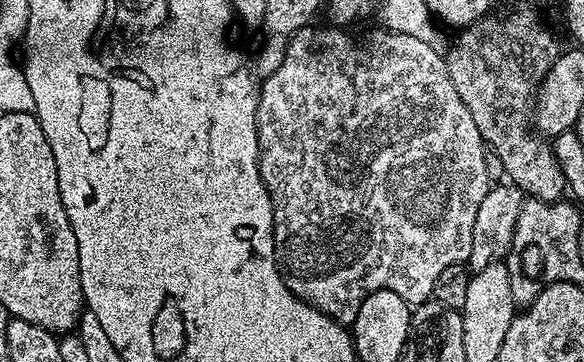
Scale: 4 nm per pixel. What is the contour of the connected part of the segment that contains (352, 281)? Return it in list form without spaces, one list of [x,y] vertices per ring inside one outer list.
[[[308,26],[297,30],[297,34],[293,34],[293,38],[285,50],[285,58],[281,58],[281,66],[277,66],[277,70],[273,70],[273,74],[265,77],[259,88],[259,105],[257,106],[257,114],[255,115],[257,138],[259,139],[259,173],[269,190],[269,198],[273,202],[275,261],[279,263],[279,273],[285,282],[285,286],[289,286],[289,290],[297,298],[301,298],[307,304],[312,304],[313,307],[321,310],[325,315],[332,316],[339,324],[350,326],[355,323],[357,310],[361,310],[361,302],[365,302],[365,298],[369,294],[373,294],[382,288],[385,290],[393,290],[393,294],[401,294],[403,301],[412,306],[426,304],[432,299],[434,283],[437,282],[437,278],[440,277],[440,273],[444,271],[445,266],[453,266],[460,262],[466,262],[469,258],[471,247],[473,246],[473,222],[477,219],[477,209],[481,207],[481,201],[485,199],[487,191],[493,187],[493,179],[491,180],[491,172],[487,169],[487,156],[489,160],[489,152],[481,138],[481,130],[477,130],[477,122],[473,122],[473,114],[469,114],[465,102],[461,102],[457,90],[453,90],[453,82],[449,78],[447,61],[439,50],[420,42],[420,40],[413,38],[412,35],[395,33],[388,30],[371,32],[368,36],[350,36],[347,33],[350,31],[344,30],[339,26],[326,26],[327,28],[315,27]]]

